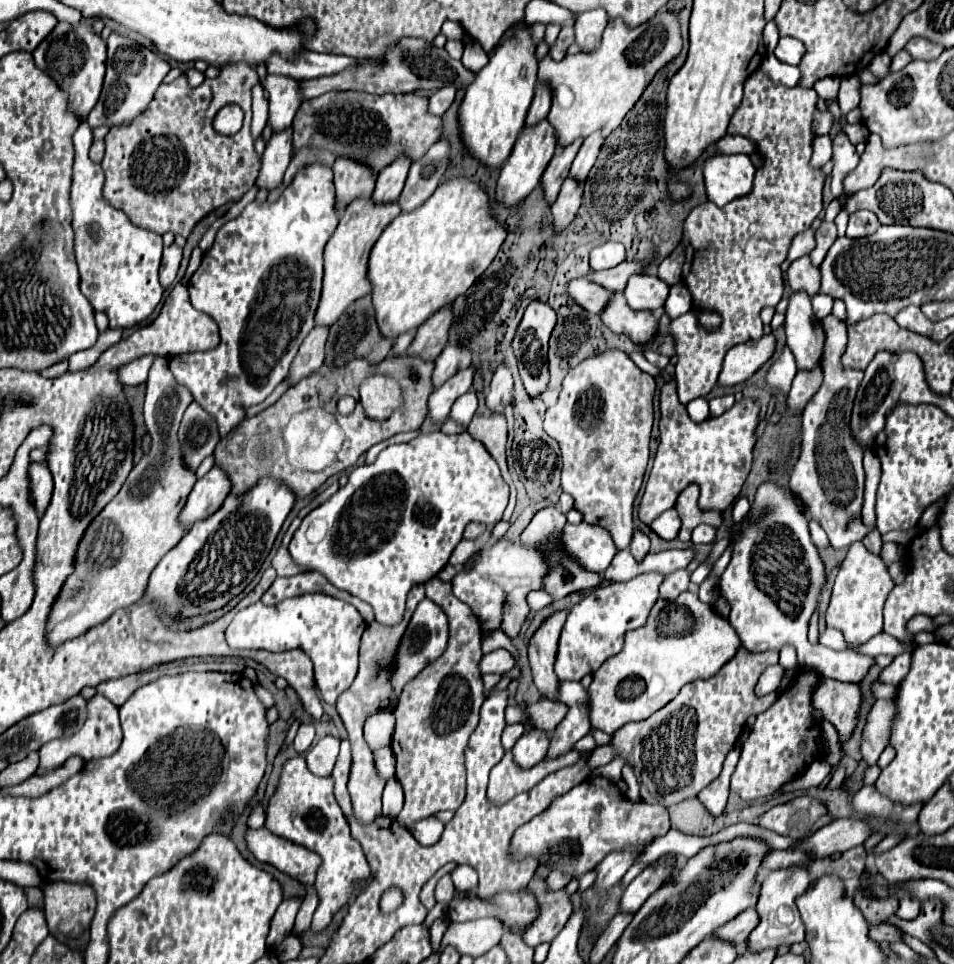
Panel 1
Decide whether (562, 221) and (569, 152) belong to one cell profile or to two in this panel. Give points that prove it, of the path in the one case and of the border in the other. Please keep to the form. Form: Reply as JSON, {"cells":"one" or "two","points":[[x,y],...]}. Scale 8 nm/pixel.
{"cells":"two","points":[[551,205],[555,203],[555,200],[559,195],[561,186],[563,185],[563,182],[568,178],[568,175],[570,175]]}

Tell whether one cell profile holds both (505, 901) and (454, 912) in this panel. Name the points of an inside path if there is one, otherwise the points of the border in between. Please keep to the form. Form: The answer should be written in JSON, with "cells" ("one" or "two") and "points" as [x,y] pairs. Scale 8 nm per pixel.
{"cells":"one","points":[[454,916]]}

